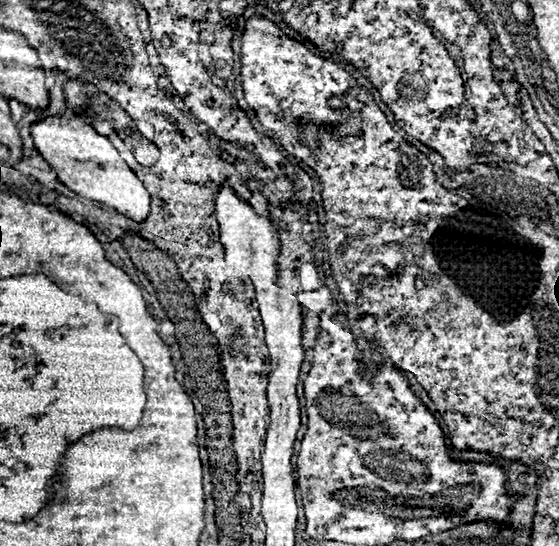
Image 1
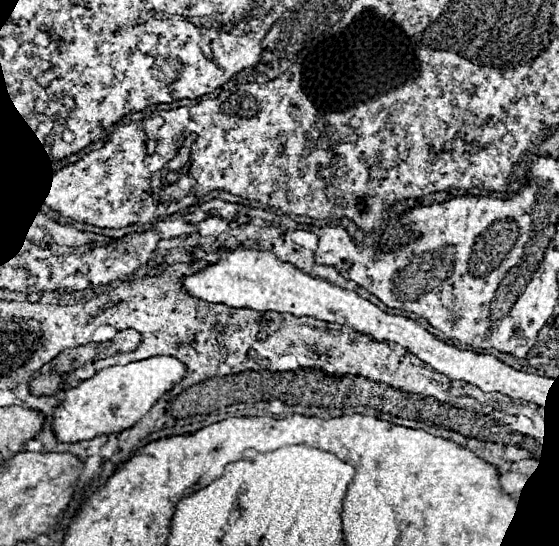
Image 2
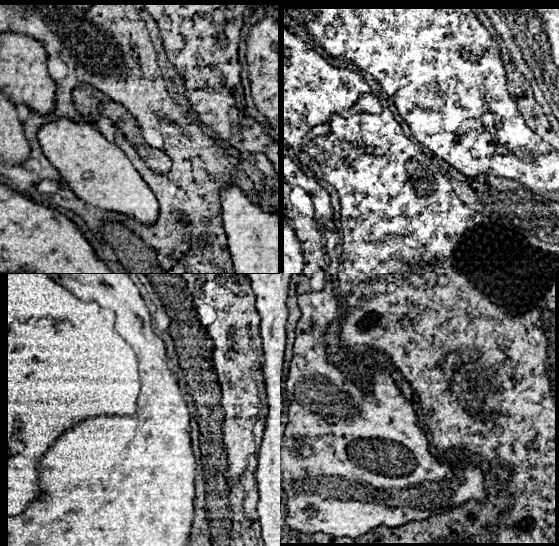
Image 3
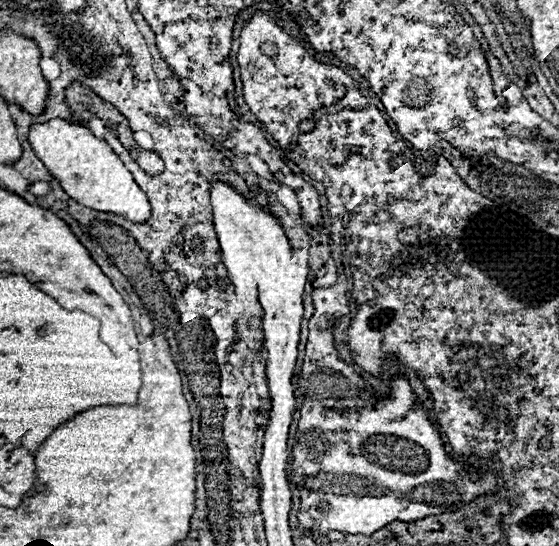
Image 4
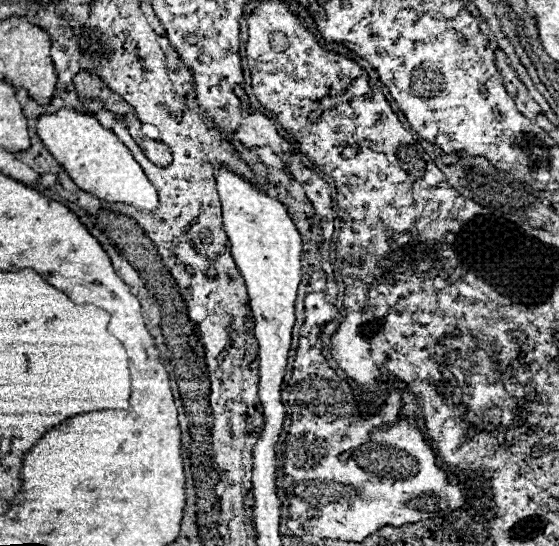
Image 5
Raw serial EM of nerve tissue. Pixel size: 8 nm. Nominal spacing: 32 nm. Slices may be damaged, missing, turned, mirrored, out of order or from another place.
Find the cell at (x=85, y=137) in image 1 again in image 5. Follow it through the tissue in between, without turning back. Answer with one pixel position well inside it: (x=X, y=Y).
(x=99, y=164)

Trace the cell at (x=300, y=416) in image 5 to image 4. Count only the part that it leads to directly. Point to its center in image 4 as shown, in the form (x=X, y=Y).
(x=360, y=462)

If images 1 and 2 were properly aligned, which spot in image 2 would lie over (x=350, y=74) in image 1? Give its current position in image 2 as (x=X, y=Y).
(x=134, y=123)

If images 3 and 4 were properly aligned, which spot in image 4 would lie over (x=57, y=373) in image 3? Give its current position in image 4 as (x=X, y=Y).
(x=41, y=380)

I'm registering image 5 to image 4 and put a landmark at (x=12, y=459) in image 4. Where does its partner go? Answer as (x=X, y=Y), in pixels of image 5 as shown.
(x=3, y=466)

